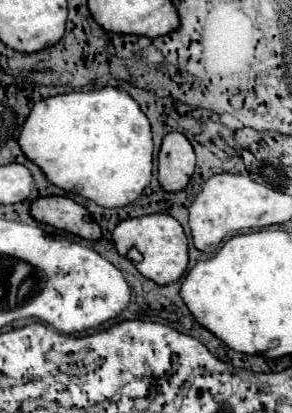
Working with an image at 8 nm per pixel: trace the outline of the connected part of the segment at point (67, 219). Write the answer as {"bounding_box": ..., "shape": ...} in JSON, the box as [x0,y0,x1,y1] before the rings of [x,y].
{"bounding_box":[31,196,101,240],"shape":[[[45,196],[35,200],[31,216],[87,240],[101,238],[101,226],[91,218],[91,214],[81,204],[65,196]]]}

